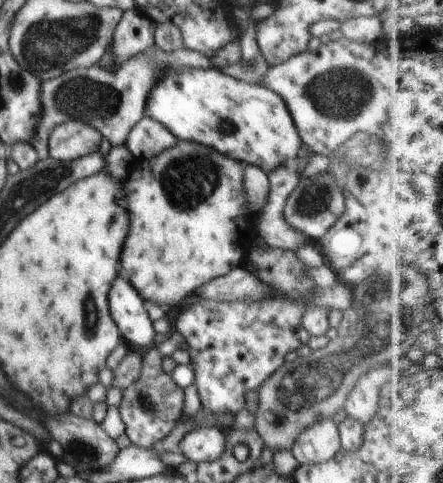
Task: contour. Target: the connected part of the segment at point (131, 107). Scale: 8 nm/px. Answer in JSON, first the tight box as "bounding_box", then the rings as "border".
{"bounding_box":[29,44,214,159],"border":[[[154,44],[150,50],[122,64],[116,74],[94,65],[64,72],[60,76],[42,81],[42,86],[40,86],[42,114],[36,126],[36,134],[32,136],[29,143],[36,149],[40,159],[48,158],[50,156],[48,141],[53,129],[70,120],[82,120],[101,132],[103,138],[108,140],[113,147],[124,145],[130,130],[144,118],[146,96],[152,90],[154,82],[158,80],[162,68],[166,66],[170,68],[190,66],[190,68],[202,68],[202,70],[214,68],[210,59],[201,52],[188,50],[186,47],[164,52]]]}

